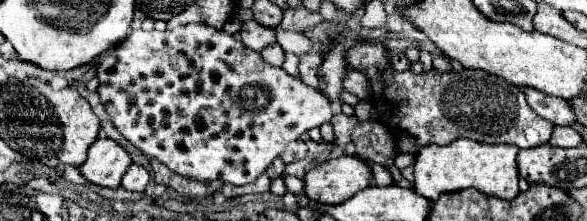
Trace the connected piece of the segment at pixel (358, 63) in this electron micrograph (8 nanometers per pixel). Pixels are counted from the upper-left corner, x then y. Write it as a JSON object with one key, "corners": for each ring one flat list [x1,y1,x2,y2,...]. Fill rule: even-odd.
{"corners":[[373,40,353,44,345,52,349,68,365,74,371,84,369,102,377,110,377,122,393,134,399,130,415,138,415,148,429,144,449,144,457,138,469,138,485,144,513,144,517,148,535,148,549,140,553,124,541,120,525,100,525,94,507,80,485,70,465,68,461,72,395,72,387,48]]}

